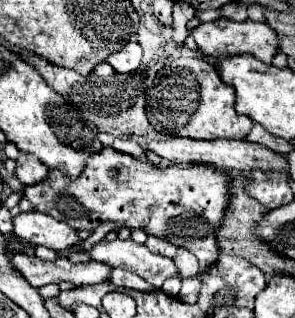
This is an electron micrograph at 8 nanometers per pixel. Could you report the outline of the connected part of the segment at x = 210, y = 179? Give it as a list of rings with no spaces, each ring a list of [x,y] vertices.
[[[103,148],[99,154],[91,158],[91,162],[87,160],[87,166],[79,174],[79,178],[73,180],[63,176],[59,170],[49,170],[43,182],[25,188],[25,198],[33,204],[37,212],[49,214],[55,220],[63,220],[75,230],[95,230],[101,222],[119,222],[119,224],[125,224],[127,228],[145,228],[149,234],[157,238],[165,238],[175,246],[181,246],[193,252],[199,258],[201,274],[219,258],[215,232],[217,232],[217,226],[221,224],[225,206],[227,206],[227,178],[215,168],[209,168],[203,164],[171,166],[167,170],[161,170],[129,154],[121,154],[113,148]]]

